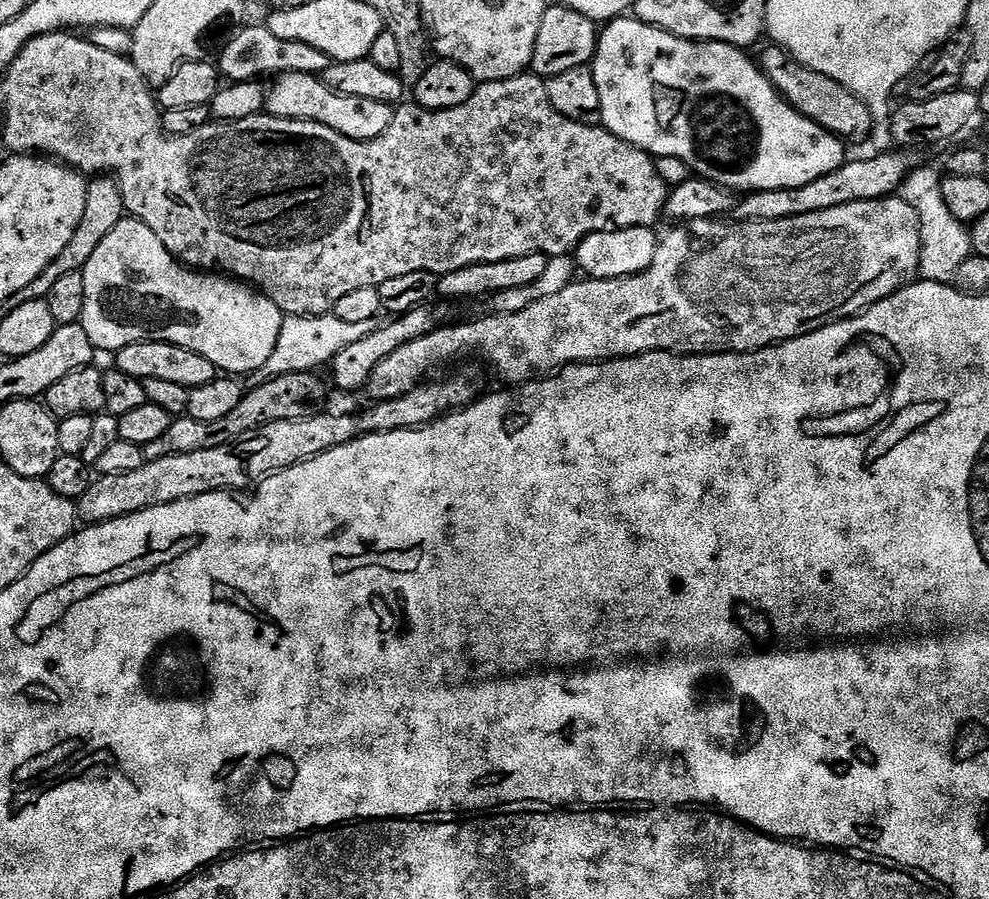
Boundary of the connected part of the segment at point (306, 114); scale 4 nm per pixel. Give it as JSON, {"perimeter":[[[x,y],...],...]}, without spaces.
{"perimeter":[[[282,73],[271,82],[266,92],[266,112],[281,120],[309,120],[326,126],[340,136],[351,140],[373,140],[390,126],[393,105],[374,102],[370,98],[346,98],[346,94],[334,94],[319,75],[310,73]]]}

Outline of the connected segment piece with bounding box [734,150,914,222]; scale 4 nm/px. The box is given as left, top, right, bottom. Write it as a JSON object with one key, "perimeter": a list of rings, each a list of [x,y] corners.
{"perimeter":[[[891,150],[870,155],[869,160],[849,159],[838,170],[823,178],[814,178],[806,186],[794,186],[790,190],[762,190],[749,192],[737,203],[734,216],[737,221],[774,222],[782,218],[798,218],[802,214],[818,214],[822,210],[834,210],[850,202],[883,200],[899,193],[900,185],[914,168],[907,151]]]}

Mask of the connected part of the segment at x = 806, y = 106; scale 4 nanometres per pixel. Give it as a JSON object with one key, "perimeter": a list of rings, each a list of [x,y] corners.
{"perimeter":[[[768,46],[761,56],[758,56],[760,69],[775,88],[780,91],[780,97],[798,114],[818,122],[830,134],[839,136],[845,142],[860,144],[871,138],[870,105],[862,102],[846,86],[834,82],[834,78],[826,78],[826,74],[818,74],[818,70],[810,70],[789,56],[783,48]]]}

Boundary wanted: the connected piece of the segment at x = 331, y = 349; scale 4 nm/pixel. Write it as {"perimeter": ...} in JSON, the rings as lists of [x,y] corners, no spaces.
{"perimeter":[[[334,315],[326,316],[285,316],[282,330],[278,334],[278,346],[274,346],[274,354],[254,373],[256,384],[264,384],[273,376],[290,374],[291,372],[316,372],[320,367],[331,365],[332,360],[350,342],[358,342],[358,338],[366,338],[374,329],[373,322],[342,322],[342,318]]]}

